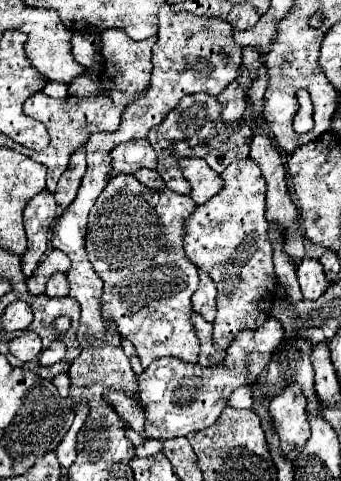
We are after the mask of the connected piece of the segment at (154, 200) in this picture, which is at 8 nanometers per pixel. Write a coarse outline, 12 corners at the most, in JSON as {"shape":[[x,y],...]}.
{"shape":[[116,175],[88,215],[102,313],[198,363],[192,197]]}

